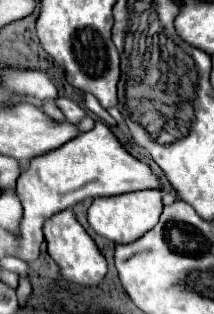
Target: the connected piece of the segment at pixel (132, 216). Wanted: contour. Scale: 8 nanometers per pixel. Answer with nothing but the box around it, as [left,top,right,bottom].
[89,190,163,244]

